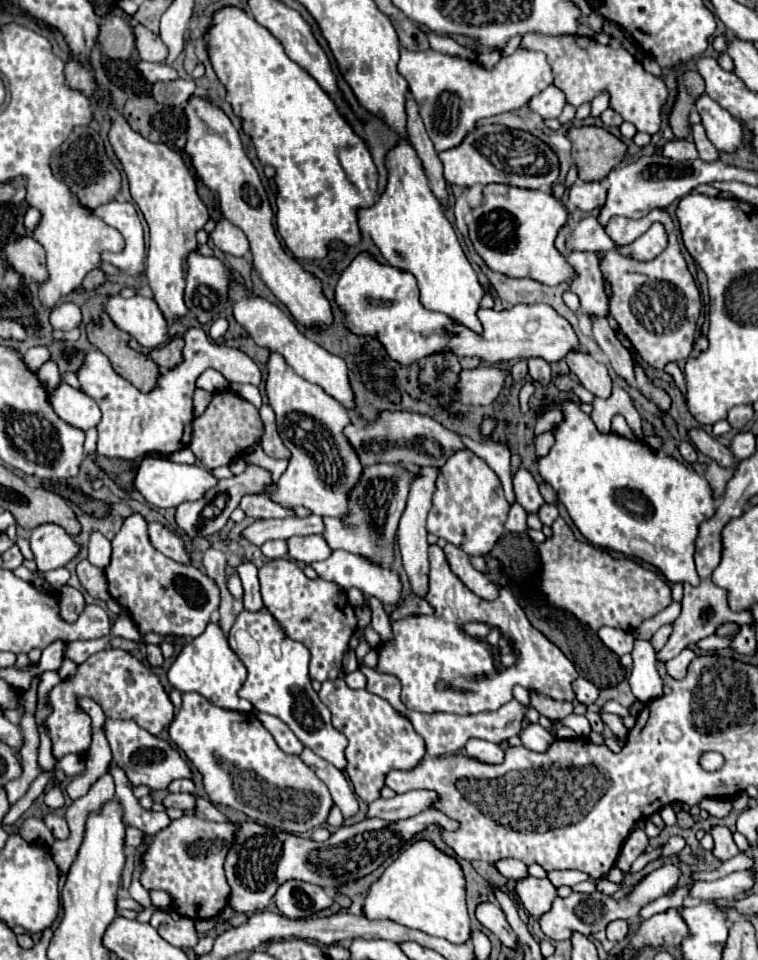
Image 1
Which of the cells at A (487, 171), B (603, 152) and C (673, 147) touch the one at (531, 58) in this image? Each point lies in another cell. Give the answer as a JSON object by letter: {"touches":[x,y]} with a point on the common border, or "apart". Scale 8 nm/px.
{"A":{"touches":[461,141]},"B":"apart","C":"apart"}

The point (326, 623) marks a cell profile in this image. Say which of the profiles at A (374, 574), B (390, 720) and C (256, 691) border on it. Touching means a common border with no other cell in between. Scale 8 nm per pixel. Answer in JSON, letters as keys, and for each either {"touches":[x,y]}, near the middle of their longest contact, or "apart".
{"A":{"touches":[331,582]},"B":{"touches":[332,679]},"C":{"touches":[291,638]}}

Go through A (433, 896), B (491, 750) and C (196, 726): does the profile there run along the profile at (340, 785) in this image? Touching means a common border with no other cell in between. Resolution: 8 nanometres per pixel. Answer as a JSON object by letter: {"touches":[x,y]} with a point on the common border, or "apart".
{"A":"apart","B":"apart","C":{"touches":[319,778]}}

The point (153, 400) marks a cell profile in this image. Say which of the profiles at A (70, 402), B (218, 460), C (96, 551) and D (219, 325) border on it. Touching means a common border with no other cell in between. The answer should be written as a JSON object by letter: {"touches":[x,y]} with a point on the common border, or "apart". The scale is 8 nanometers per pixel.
{"A":{"touches":[96,403]},"B":{"touches":[192,431]},"C":"apart","D":{"touches":[209,337]}}

